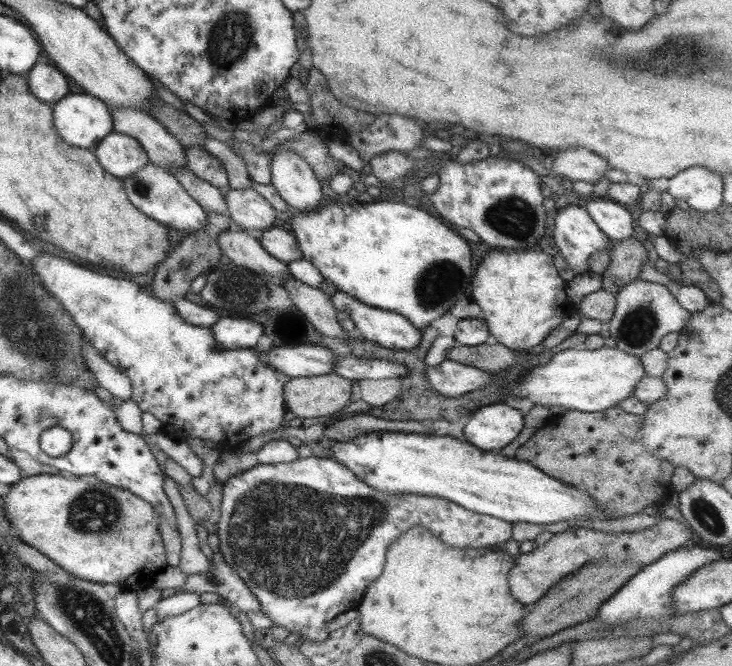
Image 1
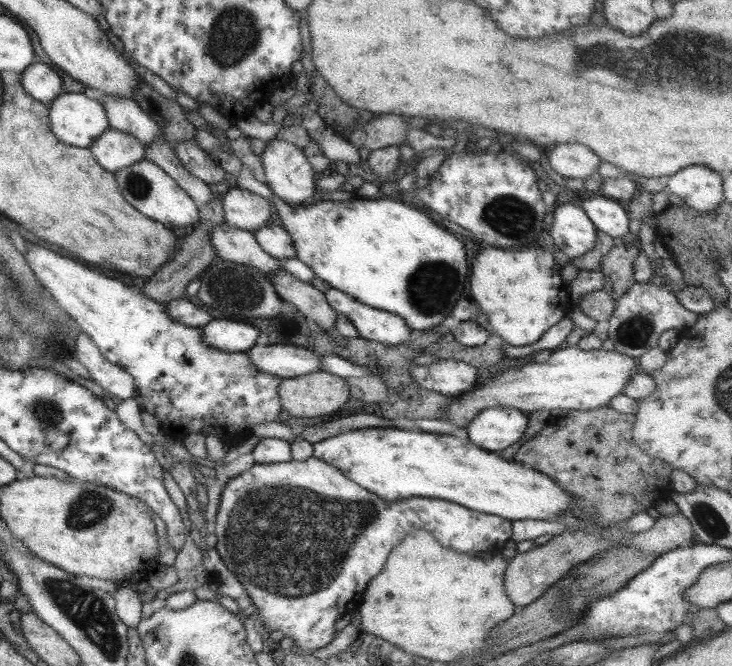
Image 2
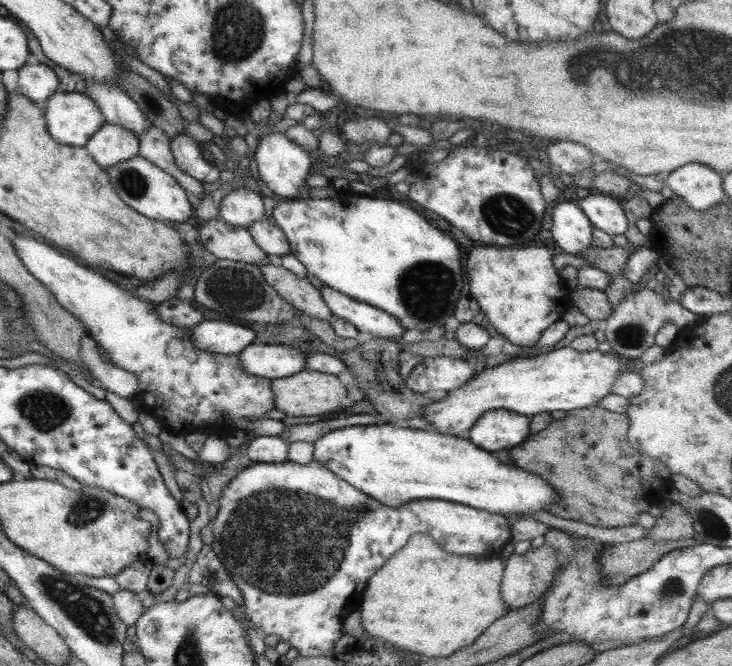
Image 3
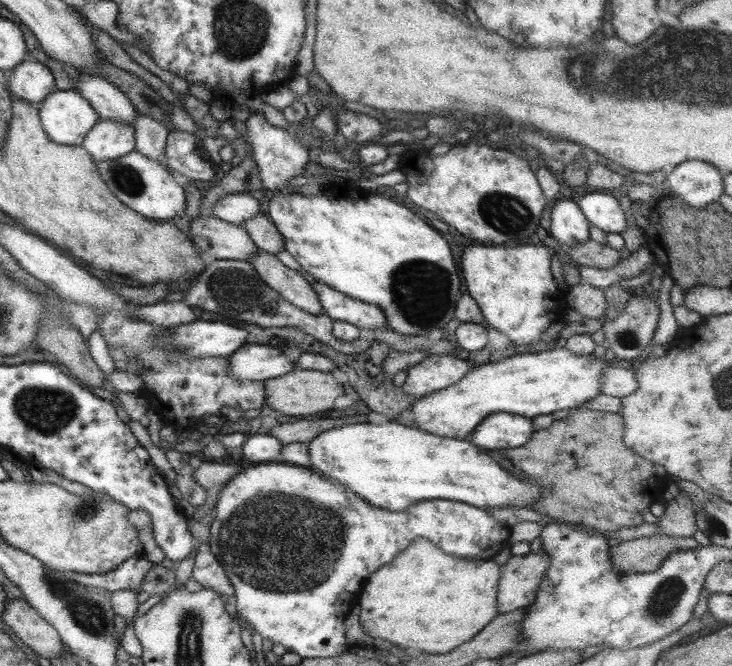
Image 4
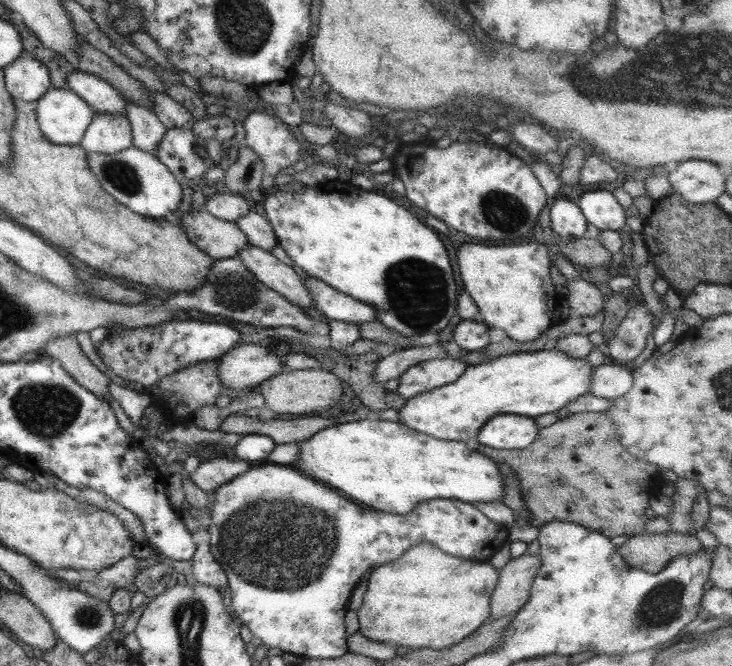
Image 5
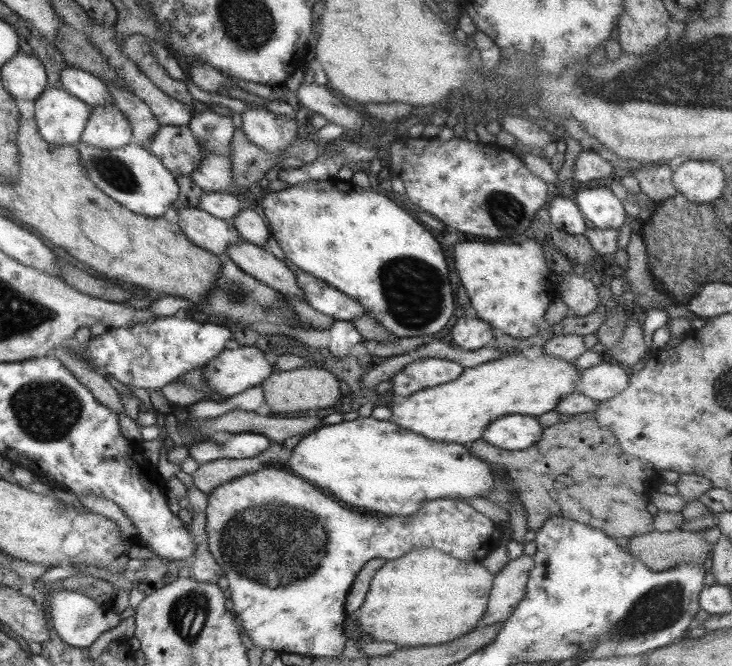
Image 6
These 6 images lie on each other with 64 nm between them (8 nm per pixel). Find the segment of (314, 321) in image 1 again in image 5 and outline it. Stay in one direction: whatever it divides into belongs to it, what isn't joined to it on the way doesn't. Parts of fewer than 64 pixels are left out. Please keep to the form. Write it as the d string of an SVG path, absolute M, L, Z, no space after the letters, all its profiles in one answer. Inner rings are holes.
M249 245L238 250L236 257L261 284L274 290L291 304L303 310L314 308L312 297L300 277L290 266L271 256L269 251Z

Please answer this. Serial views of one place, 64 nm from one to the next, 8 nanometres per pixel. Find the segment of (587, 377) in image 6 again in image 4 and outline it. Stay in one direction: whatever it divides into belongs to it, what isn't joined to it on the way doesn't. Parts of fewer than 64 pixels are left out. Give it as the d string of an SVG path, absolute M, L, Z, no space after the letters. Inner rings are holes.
M615 364L603 370L601 374L601 382L599 392L623 398L631 394L637 388L632 365Z

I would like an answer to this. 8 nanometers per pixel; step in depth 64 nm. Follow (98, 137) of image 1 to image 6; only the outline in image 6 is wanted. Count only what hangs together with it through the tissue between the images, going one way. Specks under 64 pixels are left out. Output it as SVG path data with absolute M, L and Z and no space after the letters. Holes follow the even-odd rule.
M61 87L45 89L34 100L37 132L51 146L76 146L80 142L90 107Z

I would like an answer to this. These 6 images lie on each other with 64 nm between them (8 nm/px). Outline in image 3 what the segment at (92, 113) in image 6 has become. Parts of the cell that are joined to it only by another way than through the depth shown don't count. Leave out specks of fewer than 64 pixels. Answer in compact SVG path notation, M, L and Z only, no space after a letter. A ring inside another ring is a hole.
M101 124L83 146L103 170L138 155L138 138L125 128L114 124Z

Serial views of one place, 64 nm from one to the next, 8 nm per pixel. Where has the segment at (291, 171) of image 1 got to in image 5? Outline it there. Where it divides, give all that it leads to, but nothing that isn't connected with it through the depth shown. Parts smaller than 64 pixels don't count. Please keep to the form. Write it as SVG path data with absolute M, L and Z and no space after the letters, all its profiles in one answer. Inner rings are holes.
M258 110L247 113L242 120L245 131L245 142L263 161L263 180L261 190L265 186L273 186L273 176L280 172L291 172L291 164L295 160L303 159L300 147L295 146L289 125L278 118Z

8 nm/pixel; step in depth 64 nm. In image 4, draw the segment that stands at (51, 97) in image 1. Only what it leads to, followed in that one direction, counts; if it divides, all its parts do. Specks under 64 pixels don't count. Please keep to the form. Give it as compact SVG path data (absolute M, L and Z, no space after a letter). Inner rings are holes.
M26 57L16 67L11 67L10 94L27 103L41 102L55 90L53 75L41 63Z

